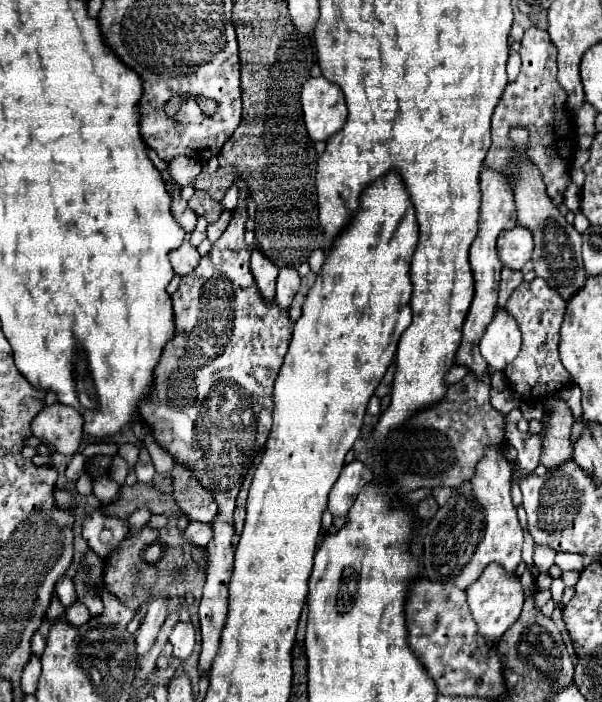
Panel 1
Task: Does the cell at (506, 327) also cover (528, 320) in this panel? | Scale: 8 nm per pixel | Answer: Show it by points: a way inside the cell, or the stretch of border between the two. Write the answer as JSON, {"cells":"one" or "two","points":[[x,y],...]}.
{"cells":"two","points":[[502,371],[517,358],[522,346],[522,334],[519,330],[519,325],[505,307]]}

